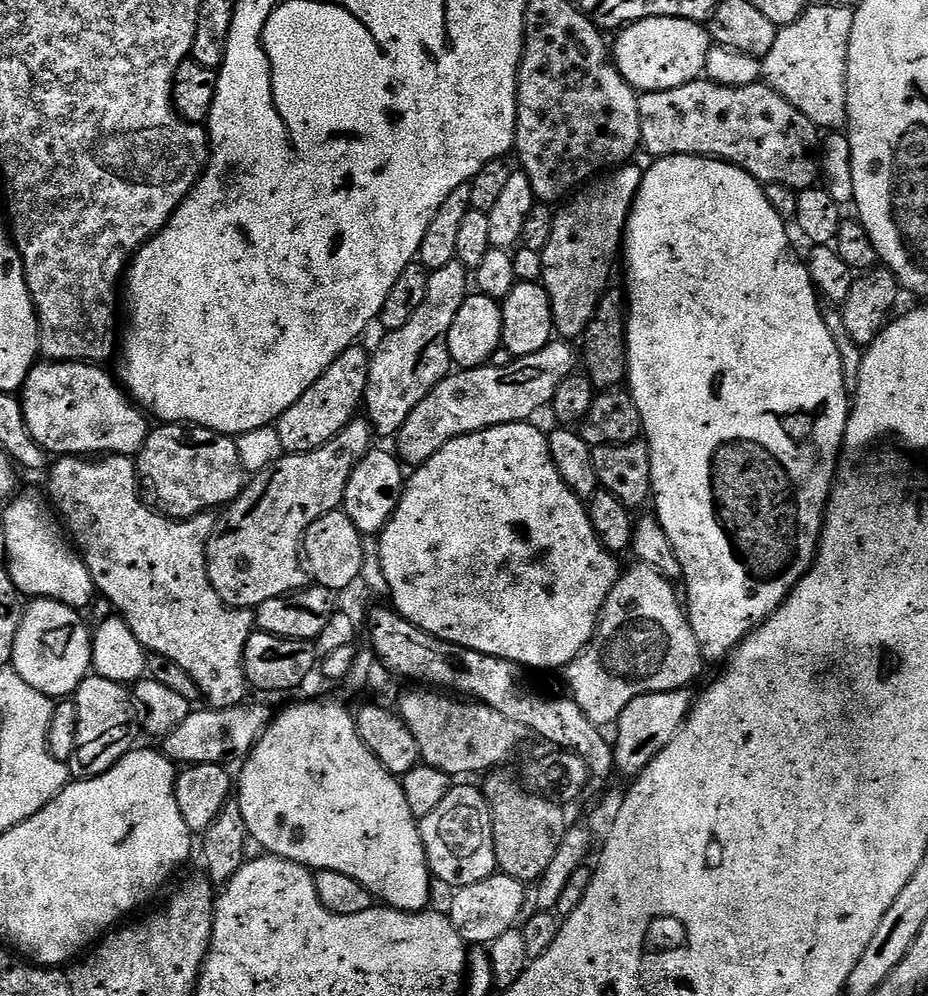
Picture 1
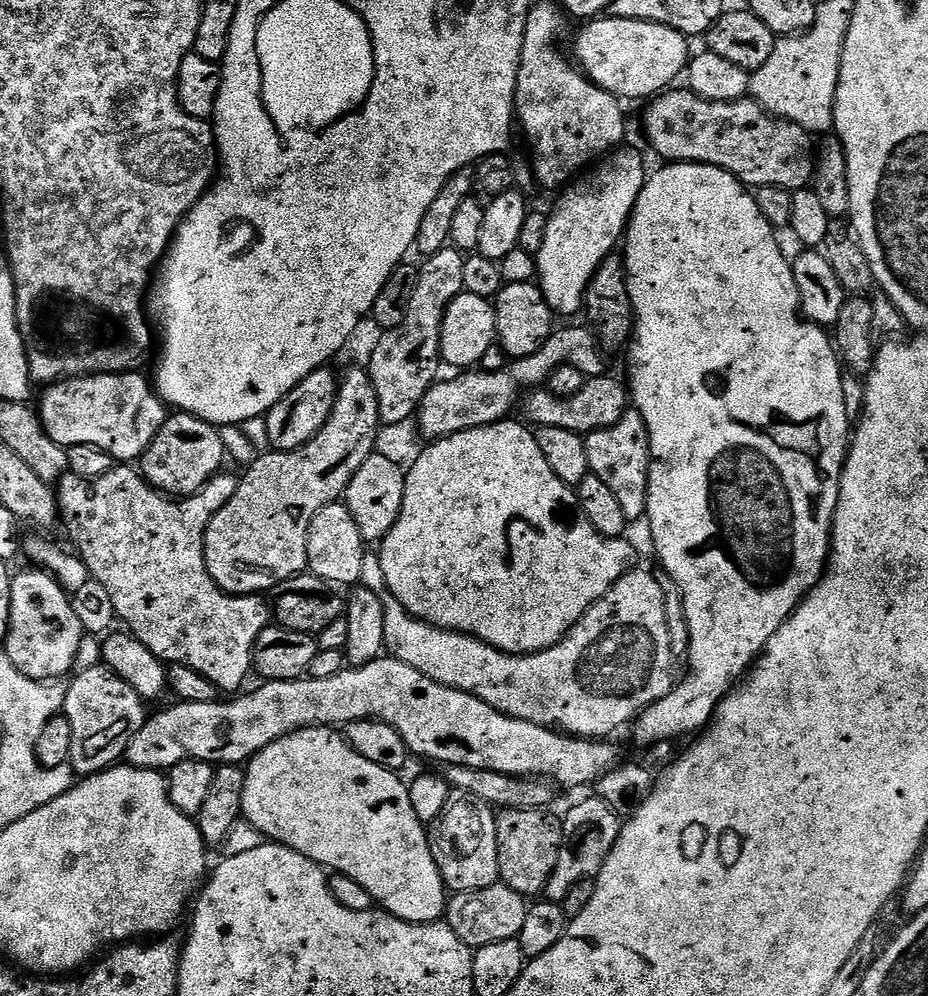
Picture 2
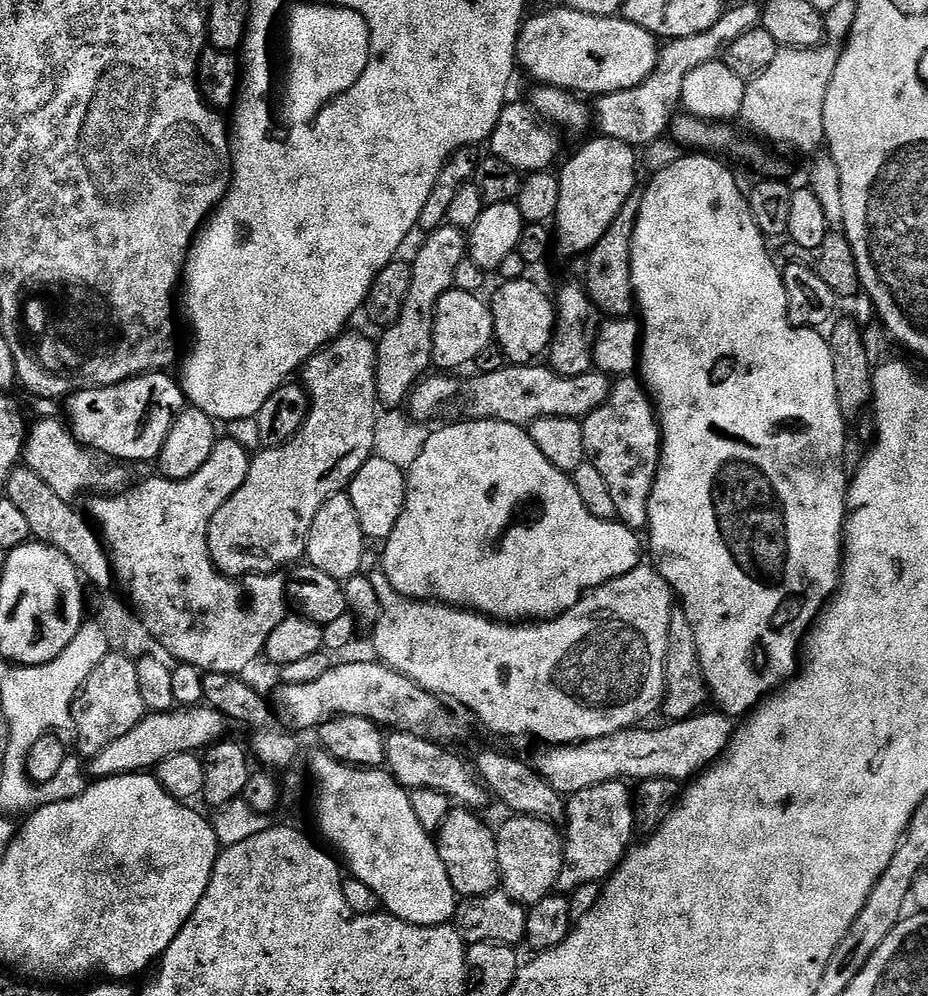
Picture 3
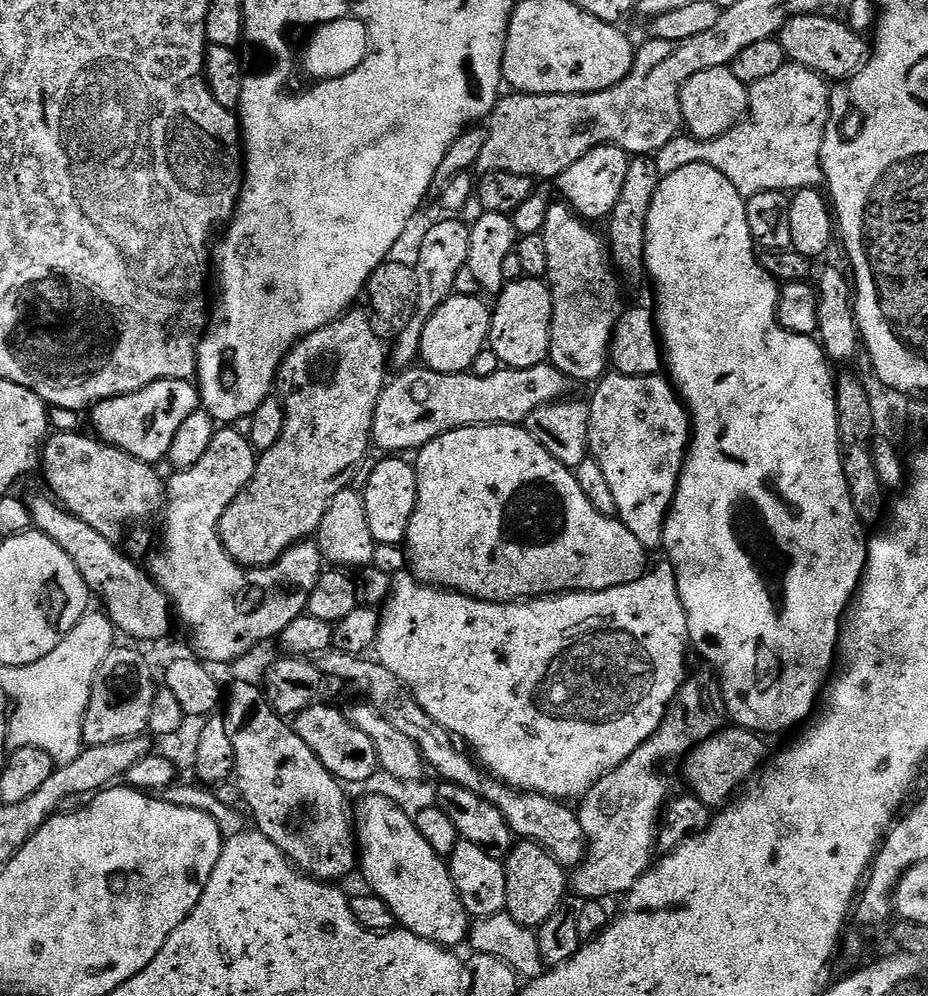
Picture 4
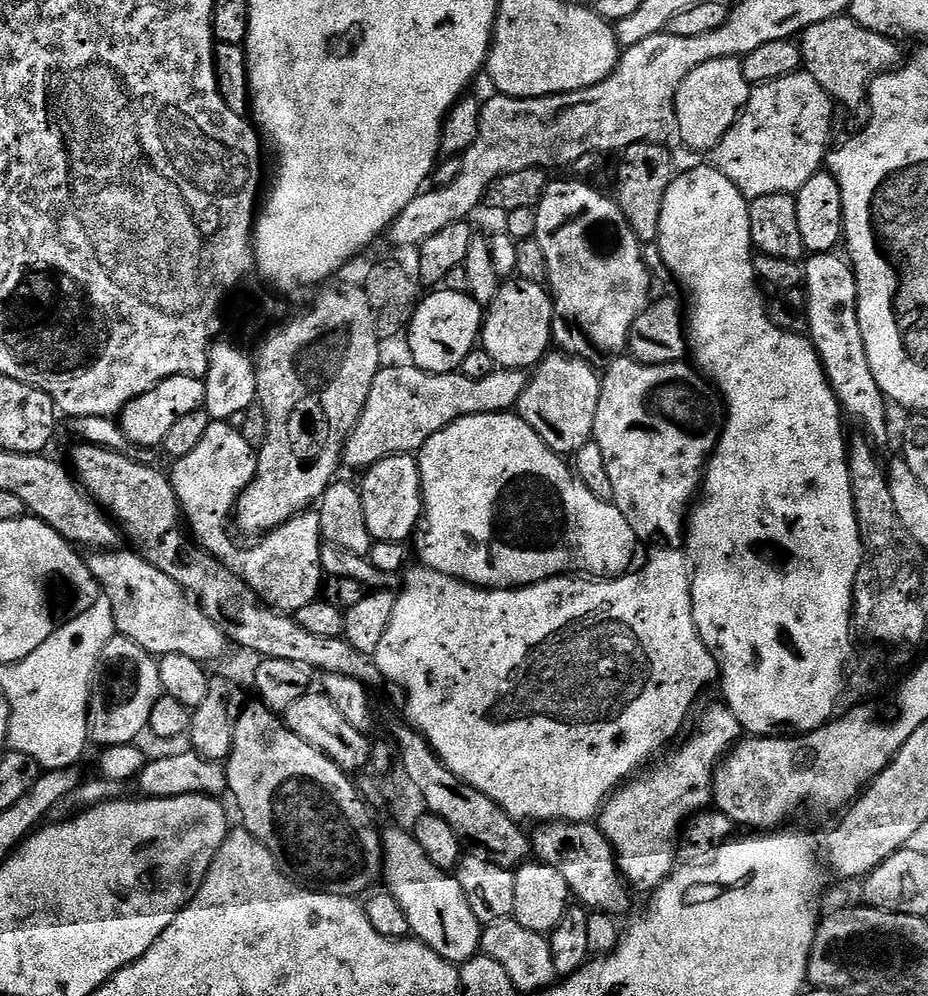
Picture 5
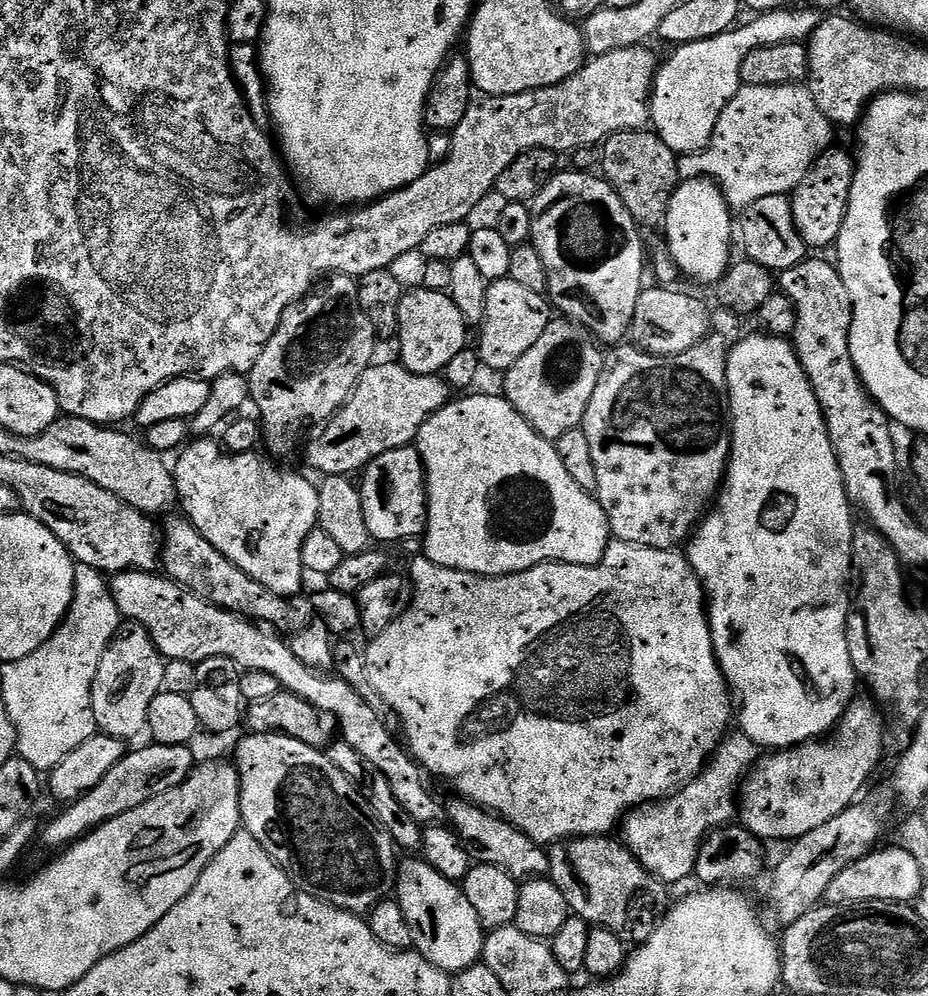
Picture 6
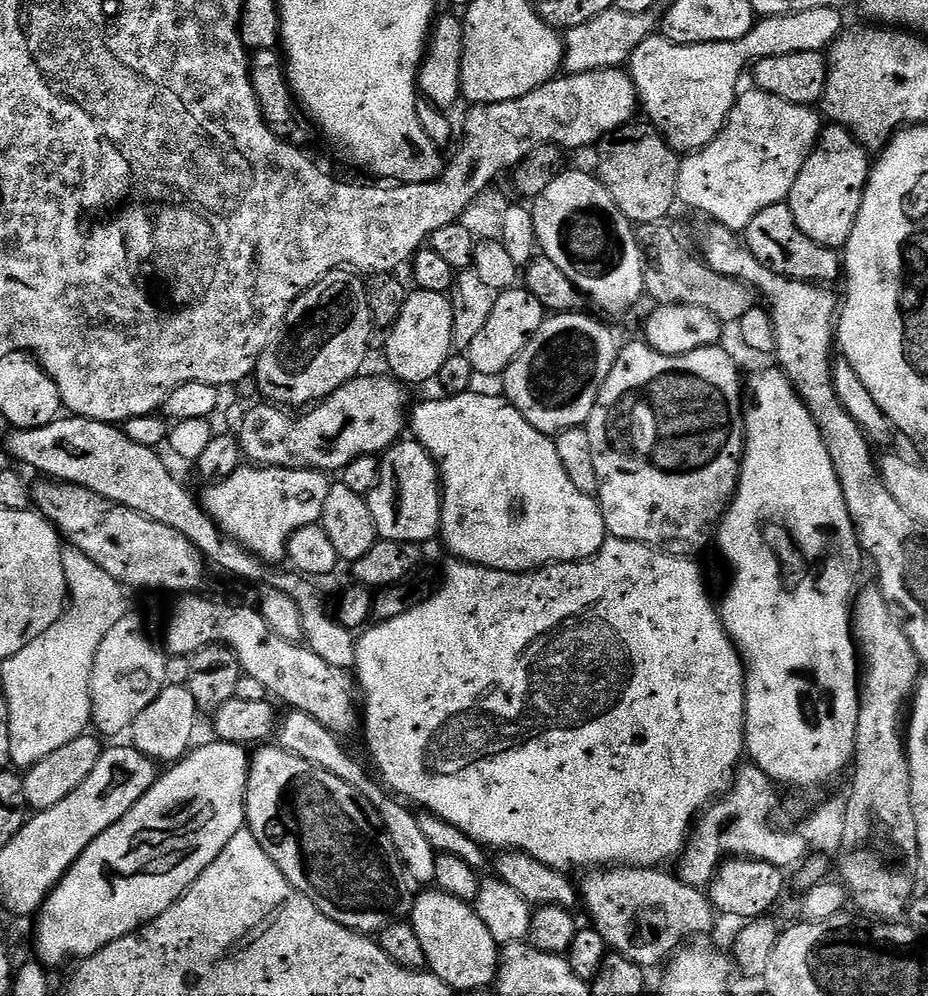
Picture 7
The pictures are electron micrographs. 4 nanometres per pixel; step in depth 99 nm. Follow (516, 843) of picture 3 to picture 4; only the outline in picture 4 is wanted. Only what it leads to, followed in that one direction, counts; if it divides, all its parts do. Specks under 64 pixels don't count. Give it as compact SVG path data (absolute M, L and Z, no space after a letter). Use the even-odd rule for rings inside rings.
M520 842L513 847L503 861L506 874L506 902L507 915L514 918L522 926L536 930L544 924L550 914L561 907L564 888L569 887L570 880L566 869L554 859L542 846L531 842Z

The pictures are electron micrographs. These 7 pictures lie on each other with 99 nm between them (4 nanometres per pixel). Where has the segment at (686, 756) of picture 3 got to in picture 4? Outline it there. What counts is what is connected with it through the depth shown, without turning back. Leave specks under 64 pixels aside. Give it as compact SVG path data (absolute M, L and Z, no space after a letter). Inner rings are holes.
M727 726L721 732L716 732L713 736L708 736L692 752L692 761L688 764L684 776L688 779L691 795L699 798L703 804L707 804L709 809L720 810L729 803L728 800L736 792L736 787L743 780L748 780L756 772L756 767L764 760L764 744L759 735L755 732L749 732L748 729L739 726Z

